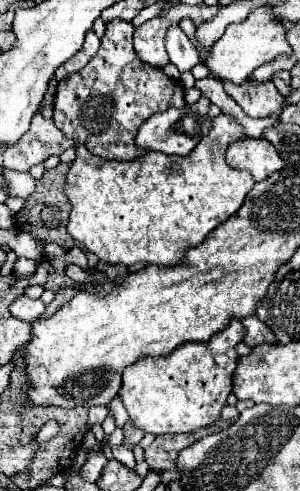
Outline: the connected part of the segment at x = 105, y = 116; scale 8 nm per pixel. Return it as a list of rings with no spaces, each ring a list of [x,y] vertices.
[[[113,19],[107,23],[107,31],[101,37],[101,47],[95,53],[95,57],[79,71],[69,75],[57,85],[55,91],[55,113],[53,121],[63,131],[65,137],[75,137],[77,143],[85,145],[91,153],[103,157],[103,159],[117,159],[117,161],[131,161],[145,151],[135,147],[135,135],[137,129],[155,113],[167,111],[169,107],[185,107],[183,101],[183,85],[179,81],[169,79],[161,69],[155,69],[151,65],[145,65],[139,61],[139,57],[133,51],[133,31],[135,27],[127,21]]]

